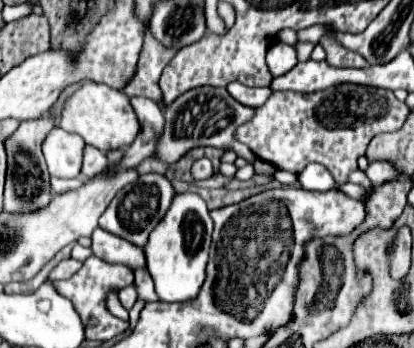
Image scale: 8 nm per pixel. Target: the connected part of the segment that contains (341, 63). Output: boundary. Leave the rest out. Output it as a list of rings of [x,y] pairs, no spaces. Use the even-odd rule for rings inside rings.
[[[328,27],[326,37],[322,37],[322,41],[320,41],[320,45],[322,45],[322,47],[326,49],[326,53],[328,53],[326,63],[328,63],[330,67],[352,67],[352,69],[364,69],[364,67],[368,65],[366,59],[364,59],[362,55],[358,55],[358,53],[346,49],[346,47],[342,47],[332,35],[334,35],[334,29]]]

